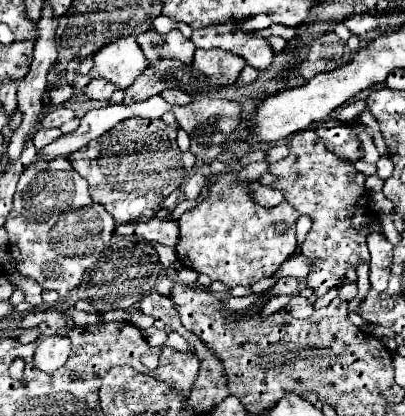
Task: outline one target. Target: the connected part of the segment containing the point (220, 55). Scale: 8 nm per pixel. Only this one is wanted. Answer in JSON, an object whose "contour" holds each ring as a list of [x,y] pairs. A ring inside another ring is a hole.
{"contour":[[[197,48],[193,66],[201,70],[213,82],[215,88],[221,90],[225,86],[231,86],[237,80],[245,62],[237,54],[221,48],[211,48],[211,50]]]}

